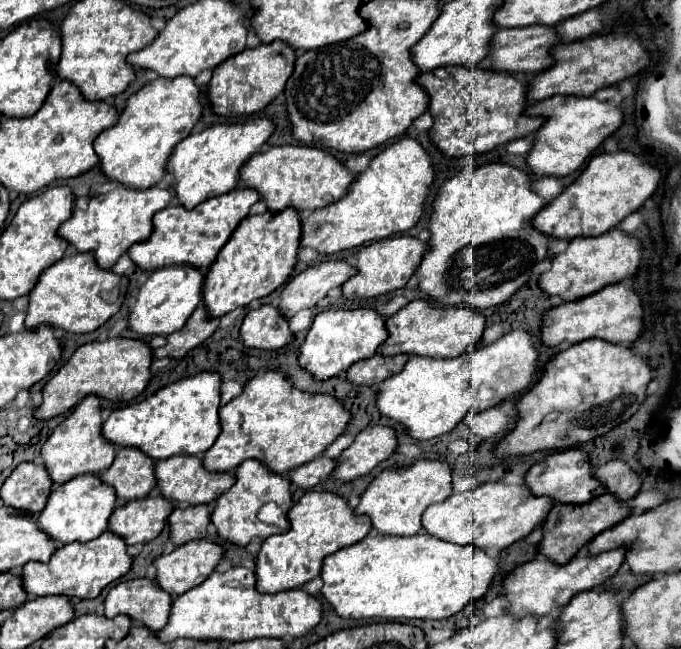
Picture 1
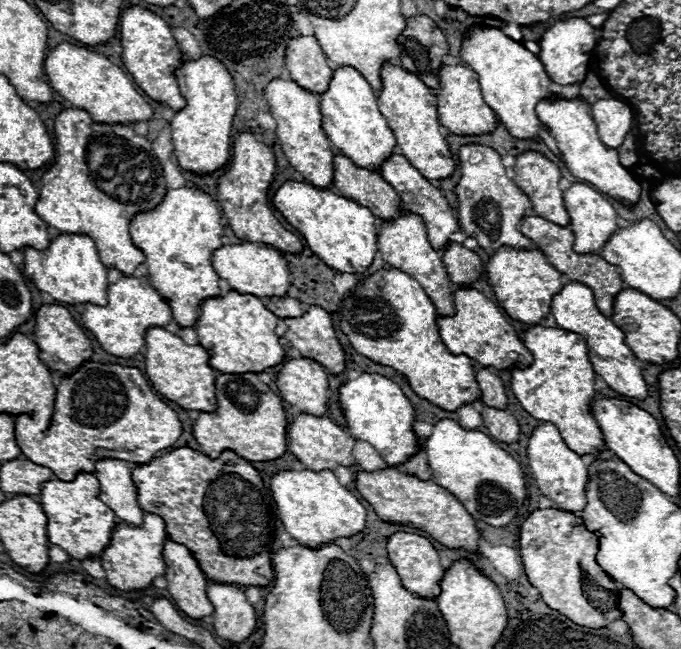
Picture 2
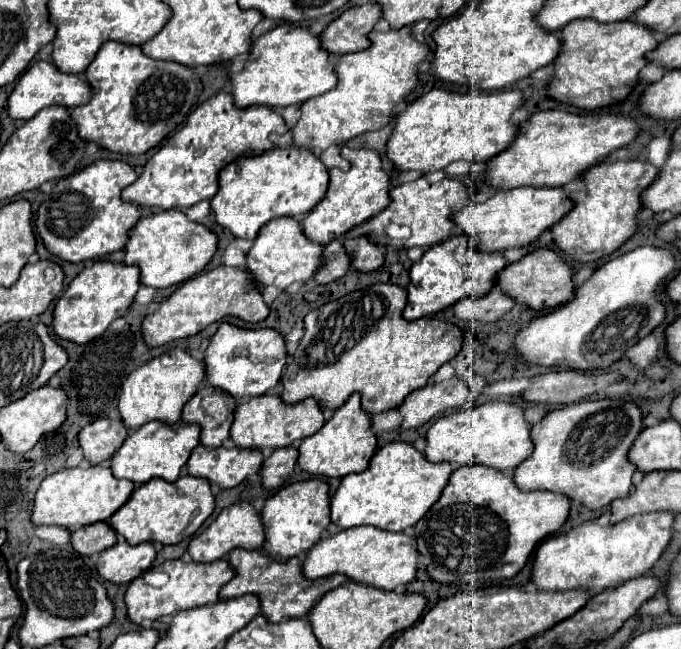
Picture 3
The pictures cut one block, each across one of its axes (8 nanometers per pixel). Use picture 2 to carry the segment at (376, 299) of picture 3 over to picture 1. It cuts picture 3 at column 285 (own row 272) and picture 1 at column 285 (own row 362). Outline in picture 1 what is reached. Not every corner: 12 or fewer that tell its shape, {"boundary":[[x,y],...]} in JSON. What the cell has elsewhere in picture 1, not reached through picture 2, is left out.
{"boundary":[[254,376],[220,408],[210,472],[252,458],[286,474],[350,414],[332,396]]}

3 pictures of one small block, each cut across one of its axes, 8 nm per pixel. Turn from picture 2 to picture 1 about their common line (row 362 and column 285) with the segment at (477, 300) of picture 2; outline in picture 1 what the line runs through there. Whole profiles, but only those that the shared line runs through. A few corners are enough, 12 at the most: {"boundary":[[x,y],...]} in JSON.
{"boundary":[[256,460],[214,504],[222,540],[246,547],[278,534],[256,512],[276,502],[292,508],[290,480]]}

